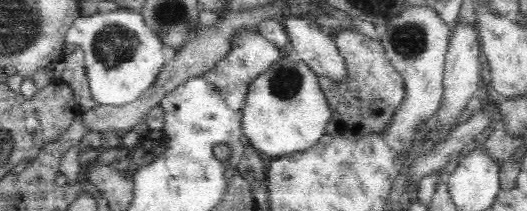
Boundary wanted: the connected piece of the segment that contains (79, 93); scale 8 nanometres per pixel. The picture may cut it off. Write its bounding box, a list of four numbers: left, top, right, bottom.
[52,45,101,111]

